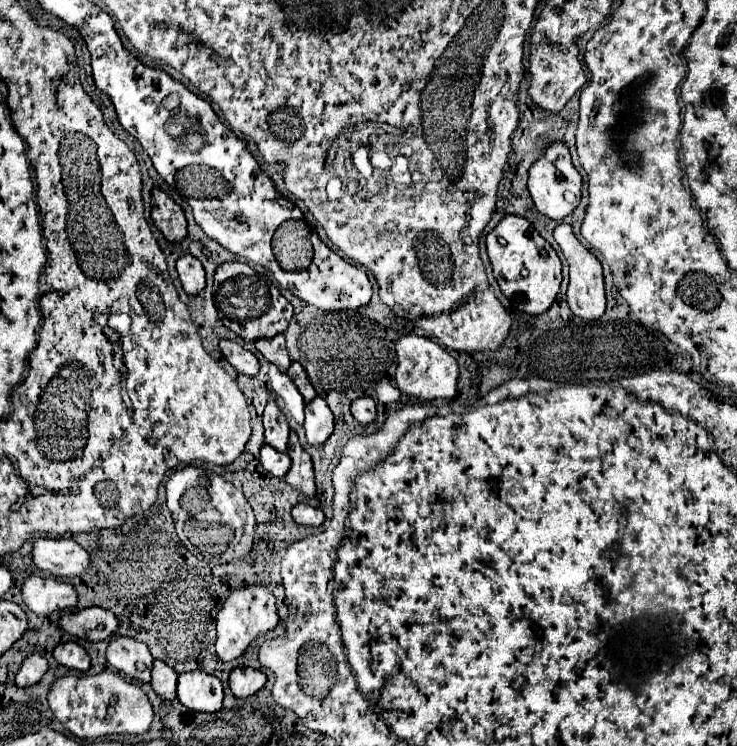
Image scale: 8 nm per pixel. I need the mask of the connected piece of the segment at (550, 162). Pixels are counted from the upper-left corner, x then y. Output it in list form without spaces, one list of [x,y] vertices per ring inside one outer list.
[[[551,142],[545,148],[545,154],[529,168],[527,188],[535,202],[535,208],[547,218],[563,220],[577,208],[581,200],[581,174],[575,170],[571,162],[571,152],[563,142]]]

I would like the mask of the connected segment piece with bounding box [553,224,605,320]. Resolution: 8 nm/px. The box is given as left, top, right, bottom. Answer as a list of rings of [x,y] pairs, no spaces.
[[[559,224],[553,232],[555,242],[561,246],[563,256],[569,262],[569,288],[567,288],[567,304],[571,312],[585,320],[597,320],[605,312],[605,288],[603,288],[603,274],[601,274],[601,262],[575,238],[571,224]]]

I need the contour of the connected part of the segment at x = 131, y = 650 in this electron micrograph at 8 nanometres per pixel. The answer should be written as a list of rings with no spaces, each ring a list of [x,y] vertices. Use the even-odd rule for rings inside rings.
[[[119,636],[119,638],[111,640],[105,650],[105,658],[111,666],[115,666],[119,672],[123,672],[131,678],[137,678],[141,682],[151,680],[153,656],[151,656],[149,648],[139,640],[133,640],[127,636]],[[137,664],[143,664],[145,668],[139,670]]]

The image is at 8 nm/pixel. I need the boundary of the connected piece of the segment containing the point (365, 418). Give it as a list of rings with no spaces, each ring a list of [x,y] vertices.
[[[369,396],[357,398],[357,402],[351,404],[351,414],[359,424],[369,424],[375,418],[375,400]]]

